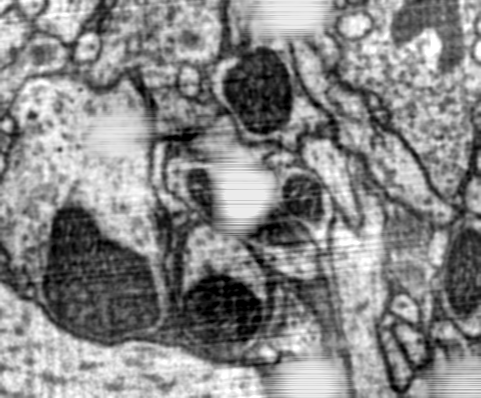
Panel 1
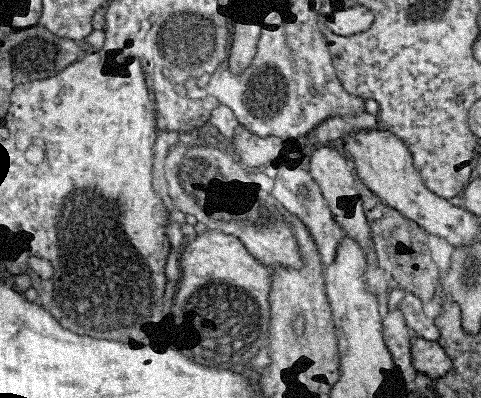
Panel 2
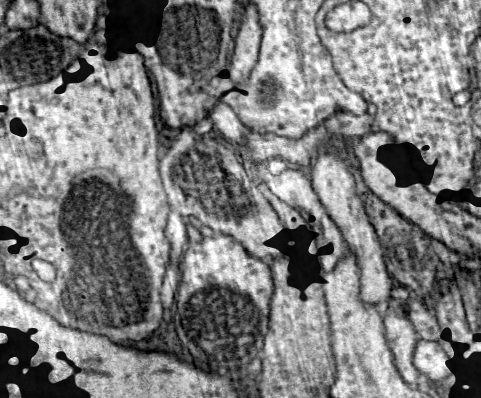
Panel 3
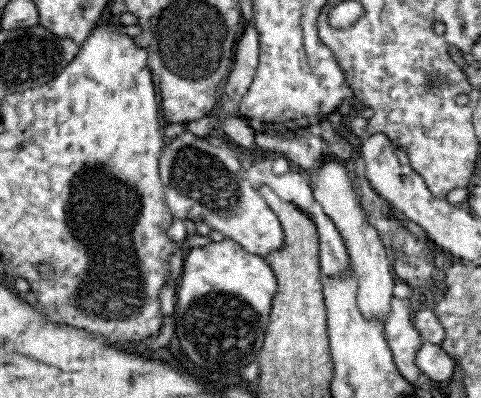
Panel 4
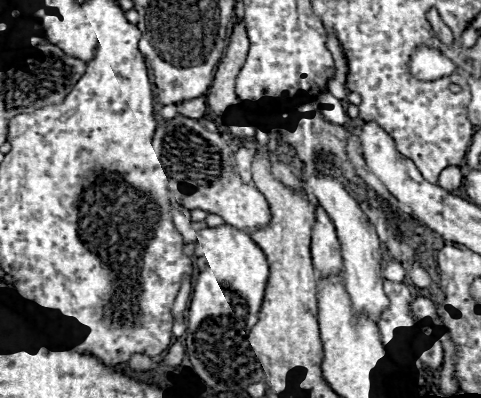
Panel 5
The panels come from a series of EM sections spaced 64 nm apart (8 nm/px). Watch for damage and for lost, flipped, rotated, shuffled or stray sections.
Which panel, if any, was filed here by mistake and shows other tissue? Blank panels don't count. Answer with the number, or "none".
none

